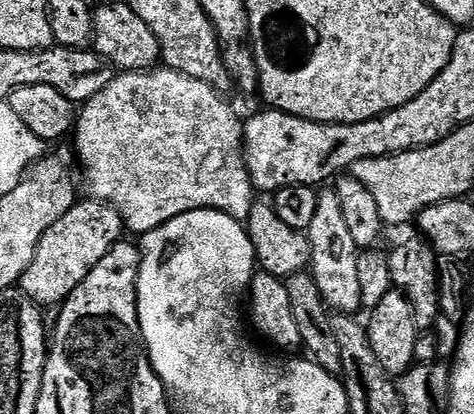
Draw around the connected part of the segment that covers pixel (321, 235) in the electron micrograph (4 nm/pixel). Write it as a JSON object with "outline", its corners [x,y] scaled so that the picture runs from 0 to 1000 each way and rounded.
{"outline":[[[686,459],[671,469],[665,524],[658,527],[648,560],[656,592],[652,623],[656,662],[669,681],[677,720],[686,725],[688,744],[711,756],[753,756],[764,749],[757,640],[753,638],[757,599],[749,592],[749,582],[741,582],[741,560],[732,556],[732,543],[724,536],[724,505],[715,505],[715,476],[709,459]]]}

